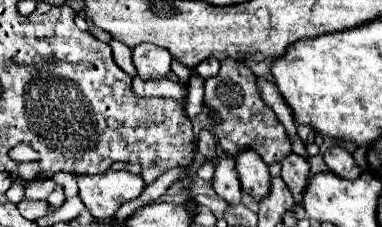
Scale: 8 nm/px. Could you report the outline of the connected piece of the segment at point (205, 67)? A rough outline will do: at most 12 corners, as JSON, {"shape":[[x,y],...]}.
{"shape":[[207,58],[195,68],[203,78],[219,72],[219,62]]}

